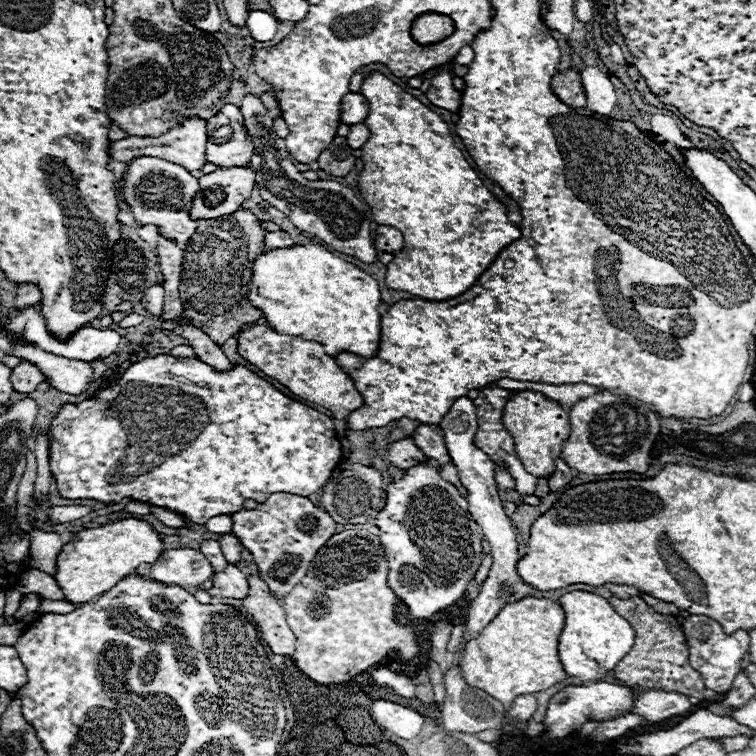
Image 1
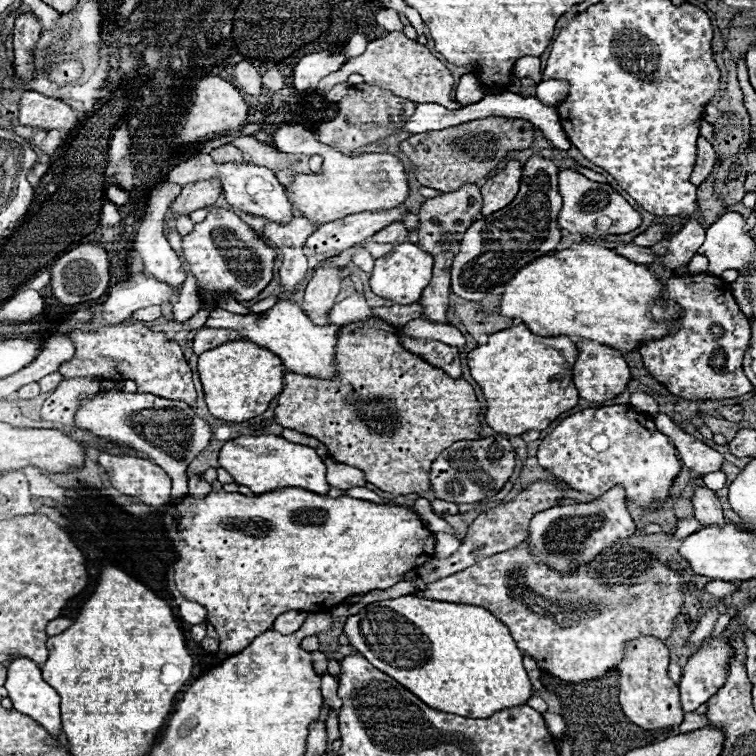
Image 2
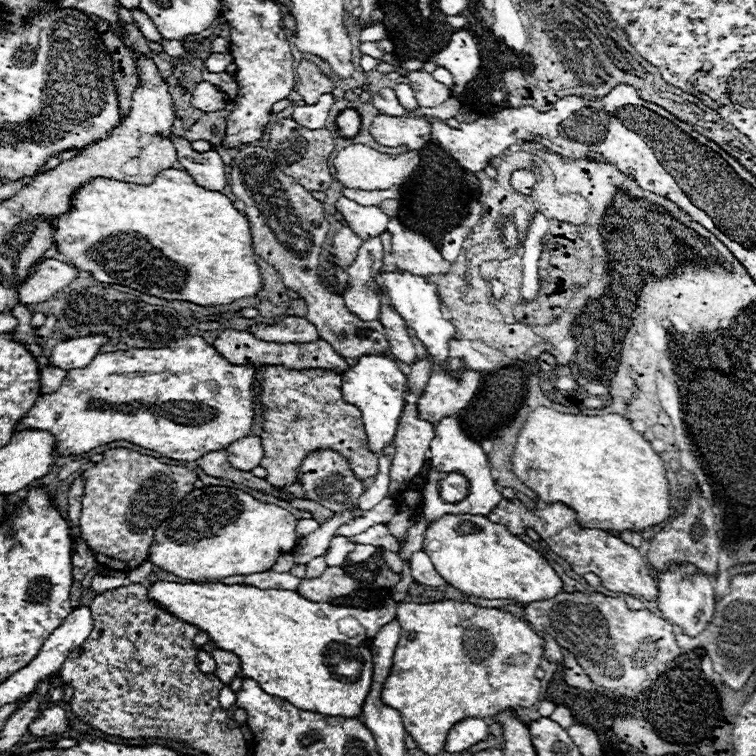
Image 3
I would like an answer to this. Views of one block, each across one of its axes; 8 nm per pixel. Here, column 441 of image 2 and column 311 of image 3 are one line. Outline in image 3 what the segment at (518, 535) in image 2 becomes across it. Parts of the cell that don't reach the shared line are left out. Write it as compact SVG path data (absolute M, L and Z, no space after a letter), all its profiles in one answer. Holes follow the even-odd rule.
M316 558L316 560L310 560L308 564L306 564L306 576L304 578L314 578L314 576L320 576L322 572L326 570L326 562L324 562L324 558Z

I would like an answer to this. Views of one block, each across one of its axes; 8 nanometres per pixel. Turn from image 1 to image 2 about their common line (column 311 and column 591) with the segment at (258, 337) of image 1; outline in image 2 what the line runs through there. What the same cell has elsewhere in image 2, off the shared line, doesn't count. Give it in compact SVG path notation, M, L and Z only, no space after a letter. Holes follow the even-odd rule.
M586 338L578 340L576 348L578 348L578 358L574 362L574 382L580 392L580 398L590 402L604 402L626 390L626 384L630 382L630 370L618 350L598 342L590 342Z

